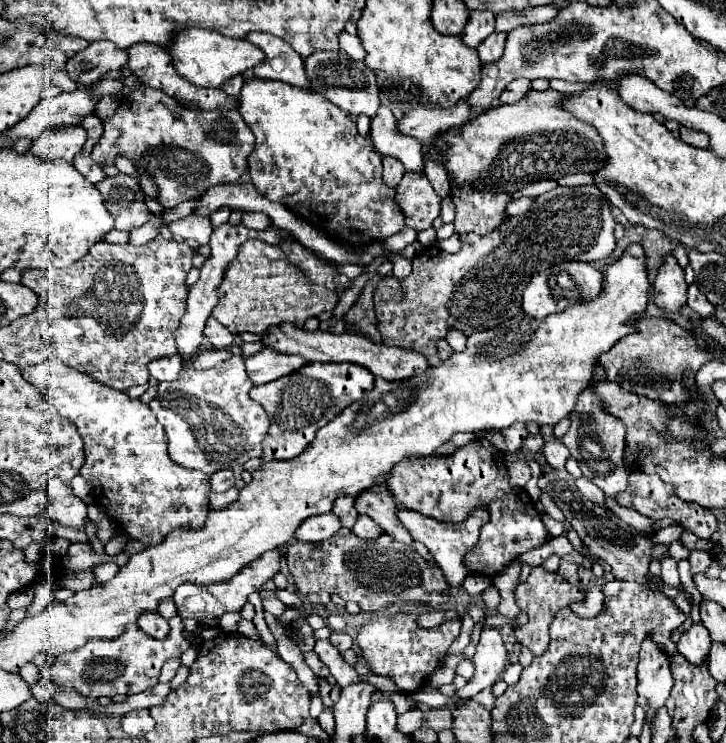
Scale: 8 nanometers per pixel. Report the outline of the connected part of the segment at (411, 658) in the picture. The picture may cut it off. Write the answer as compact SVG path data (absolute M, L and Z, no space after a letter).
M396 613L392 617L378 615L360 627L358 645L362 649L362 657L368 663L372 663L370 665L372 673L394 679L402 693L410 693L422 687L426 683L426 677L440 665L448 647L460 635L460 627L462 627L460 617L446 621L438 627L424 629L416 623L414 615L406 615L406 613Z

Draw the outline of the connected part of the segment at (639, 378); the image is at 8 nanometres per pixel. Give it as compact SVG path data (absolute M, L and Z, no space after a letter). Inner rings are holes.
M642 317L632 321L636 333L620 339L608 353L600 355L596 369L602 369L610 381L620 383L626 391L642 397L662 401L664 405L678 405L686 401L688 389L682 385L684 369L698 371L708 361L708 351L700 349L698 339L680 329L674 321L662 317Z

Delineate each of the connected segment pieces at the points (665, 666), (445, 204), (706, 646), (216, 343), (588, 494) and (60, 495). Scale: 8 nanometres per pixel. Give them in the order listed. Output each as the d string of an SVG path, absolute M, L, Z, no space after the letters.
M648 637L644 645L640 647L640 663L638 663L638 695L648 697L650 711L648 711L648 725L656 713L658 707L664 705L664 701L670 695L670 689L674 685L672 673L670 673L670 661L660 653L660 647Z
M444 197L444 199L442 199L440 219L442 219L444 223L452 223L452 221L454 221L454 203L452 203L452 197Z
M692 623L690 629L686 629L680 639L676 641L676 649L678 653L682 653L690 663L700 665L708 653L710 653L710 635L708 629L704 629L704 625L700 623Z
M210 317L206 321L206 329L204 329L204 337L212 343L212 347L216 349L226 349L234 343L234 335L224 327L220 325L214 317Z
M578 477L578 479L576 479L576 487L582 491L582 495L584 495L586 499L590 499L590 501L596 503L596 505L600 505L602 509L608 509L604 493L600 493L600 489L598 489L590 479L586 479L586 477Z
M48 479L46 493L48 493L48 511L58 523L84 531L86 503L72 491L72 487L64 481Z

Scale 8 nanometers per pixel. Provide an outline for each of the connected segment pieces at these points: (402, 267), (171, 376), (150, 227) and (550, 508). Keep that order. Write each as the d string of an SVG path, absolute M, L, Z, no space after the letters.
M400 253L388 255L388 259L394 261L394 271L392 271L394 277L398 277L398 279L408 277L408 273L410 273L410 261L408 261L408 259L404 259Z
M172 355L172 357L162 357L156 359L148 365L148 373L150 377L154 377L156 381L174 381L178 377L182 369L182 361L180 355Z
M156 215L152 221L144 223L144 225L138 227L138 229L134 229L134 231L130 233L130 245L140 245L140 243L152 241L152 239L158 235L160 223L162 223L162 215Z
M542 495L542 501L540 501L542 505L544 505L544 511L552 517L552 519L556 519L556 521L564 521L564 515L562 515L562 511L556 507L556 503L552 503L550 499L548 499L548 495Z

